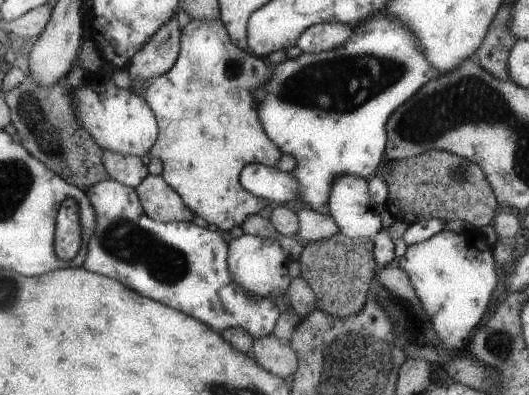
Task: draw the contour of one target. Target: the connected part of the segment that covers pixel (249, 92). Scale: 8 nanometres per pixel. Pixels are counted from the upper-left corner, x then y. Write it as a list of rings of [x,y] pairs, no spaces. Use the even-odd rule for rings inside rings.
[[[190,18],[182,28],[180,53],[173,68],[156,79],[132,82],[133,92],[148,102],[158,124],[158,139],[147,155],[162,160],[161,176],[165,182],[196,216],[201,216],[217,230],[230,231],[250,214],[257,214],[271,203],[251,194],[240,183],[240,172],[245,165],[257,163],[275,169],[281,158],[282,152],[264,131],[256,107],[258,93],[263,92],[261,89],[271,77],[272,69],[264,61],[231,42],[220,18],[212,21]]]

